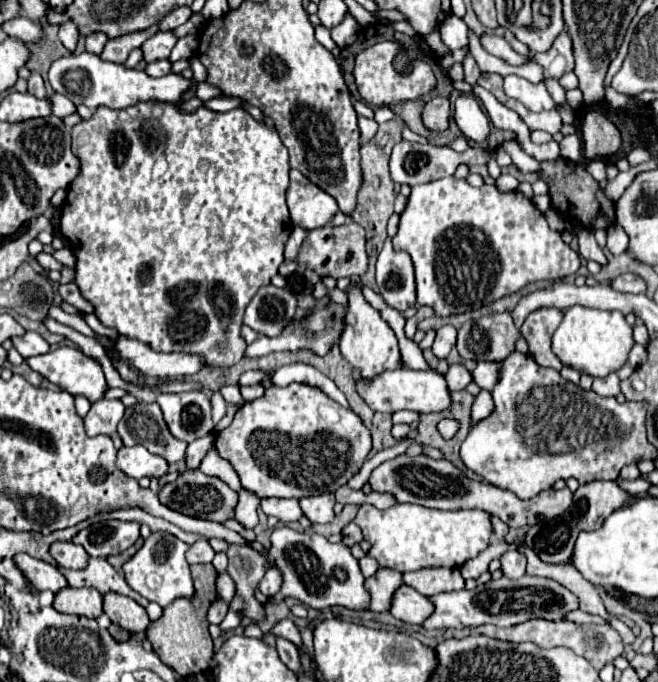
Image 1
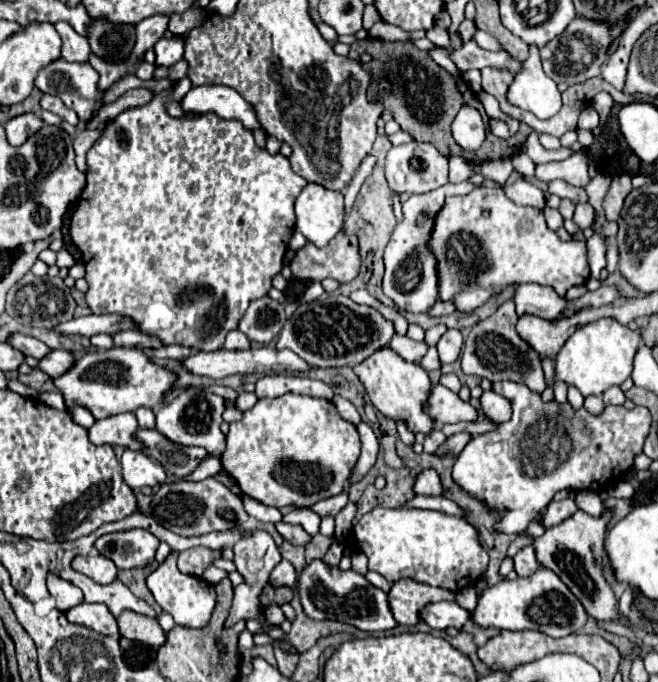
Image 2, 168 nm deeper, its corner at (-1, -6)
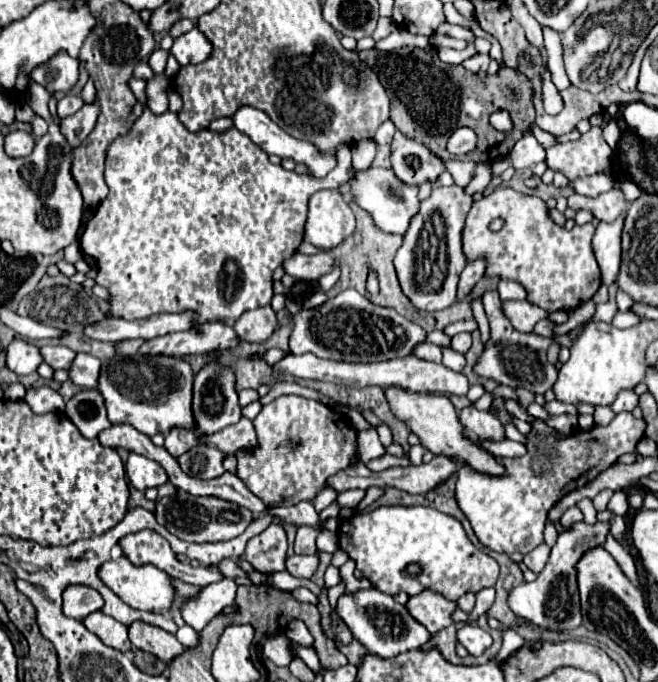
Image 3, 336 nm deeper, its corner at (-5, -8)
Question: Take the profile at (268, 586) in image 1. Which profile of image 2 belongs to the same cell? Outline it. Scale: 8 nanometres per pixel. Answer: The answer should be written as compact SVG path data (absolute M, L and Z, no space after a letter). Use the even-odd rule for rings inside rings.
M282 559L282 561L274 567L272 577L270 577L270 583L276 585L276 587L282 587L282 585L286 585L286 587L294 587L296 579L298 579L298 575L296 575L294 565L292 565L290 561Z

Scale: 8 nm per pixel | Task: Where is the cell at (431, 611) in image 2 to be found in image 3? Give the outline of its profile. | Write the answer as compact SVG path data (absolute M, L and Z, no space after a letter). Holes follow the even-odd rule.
M465 623L458 630L457 639L470 655L482 655L492 645L492 637L486 631L482 631L476 623Z

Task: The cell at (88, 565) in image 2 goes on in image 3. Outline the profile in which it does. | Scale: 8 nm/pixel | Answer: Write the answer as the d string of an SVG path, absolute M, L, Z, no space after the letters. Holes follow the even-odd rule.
M120 557L116 561L106 561L98 569L98 575L106 587L110 587L124 603L128 603L134 609L154 611L154 613L166 613L170 609L172 595L174 595L174 589L170 585L170 577L152 565L134 567L126 557Z

